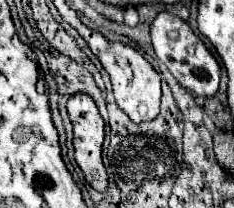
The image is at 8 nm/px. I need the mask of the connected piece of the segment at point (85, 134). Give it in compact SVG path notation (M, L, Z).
M73 94L67 102L69 118L73 122L73 148L75 160L83 170L87 182L105 192L107 188L107 172L101 162L101 146L105 136L105 122L99 114L95 100L89 94Z

